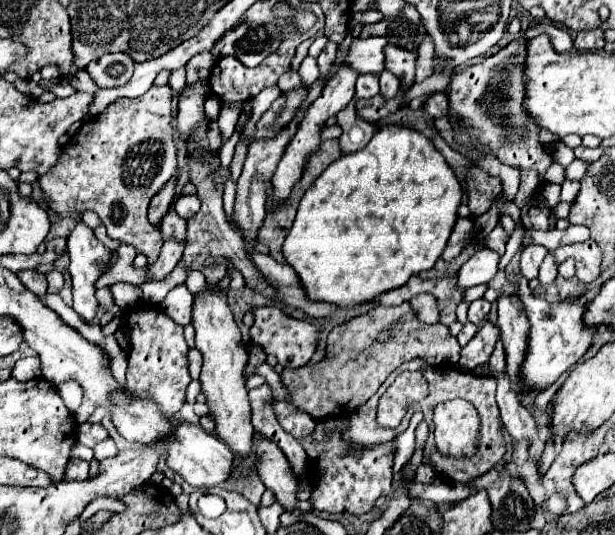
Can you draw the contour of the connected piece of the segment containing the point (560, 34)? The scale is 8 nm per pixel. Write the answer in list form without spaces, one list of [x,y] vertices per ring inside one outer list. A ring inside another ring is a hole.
[[[549,21],[541,23],[541,25],[535,27],[535,29],[527,29],[523,35],[525,35],[527,39],[533,39],[533,37],[537,37],[537,35],[541,35],[541,33],[547,33],[547,35],[551,37],[551,43],[555,45],[555,49],[559,49],[559,53],[573,49],[573,39],[571,39],[571,35],[569,35],[565,29],[559,29],[559,27],[555,27],[553,23],[549,23]]]

